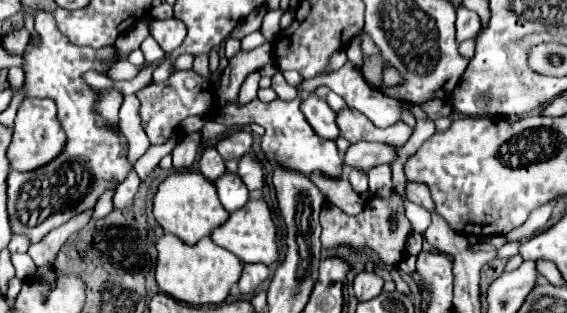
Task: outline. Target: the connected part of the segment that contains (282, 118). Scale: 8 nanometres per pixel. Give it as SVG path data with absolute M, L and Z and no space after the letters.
M296 96L294 100L274 100L270 104L264 104L258 98L242 106L234 102L228 104L228 108L218 110L213 120L227 126L243 126L249 122L260 124L266 130L266 134L262 136L262 152L268 160L280 164L280 168L296 168L296 172L304 172L304 176L308 178L314 172L326 178L342 176L342 158L336 150L336 144L332 140L322 140L314 134L304 114L300 112L300 104L302 96Z

